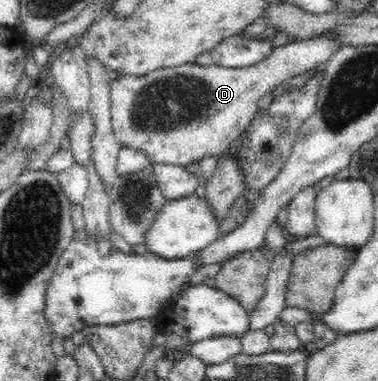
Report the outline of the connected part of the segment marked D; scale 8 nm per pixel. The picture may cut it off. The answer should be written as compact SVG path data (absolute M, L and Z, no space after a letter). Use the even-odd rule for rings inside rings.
M322 35L315 36L306 40L297 40L293 41L287 46L281 46L273 50L273 54L267 55L262 61L252 64L251 66L245 68L225 68L215 63L211 65L201 66L197 63L182 64L178 67L173 68L158 68L143 75L127 75L123 74L117 77L114 81L111 80L110 87L110 97L111 97L111 121L113 122L113 130L115 133L115 138L119 144L124 144L129 148L136 148L137 150L142 150L149 162L154 165L183 165L189 164L189 162L198 162L201 158L206 156L223 156L231 146L231 142L236 140L249 126L249 123L253 121L253 118L256 116L256 113L260 110L257 107L259 100L263 98L266 94L272 92L277 85L281 85L285 80L293 78L299 74L307 72L307 70L312 70L313 68L318 68L319 66L324 66L325 63L343 47L343 43L333 37L333 35Z

